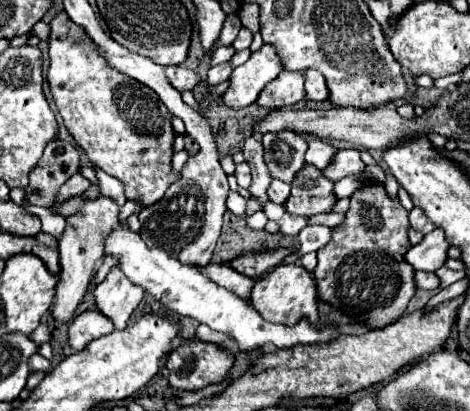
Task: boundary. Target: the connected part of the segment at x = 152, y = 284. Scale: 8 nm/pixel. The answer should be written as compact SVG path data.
M117 223L113 231L105 237L105 257L117 259L121 271L139 287L143 287L149 295L153 295L161 305L165 305L169 311L179 313L183 317L191 317L199 323L209 325L211 329L231 333L233 339L239 343L239 349L251 351L259 349L261 345L275 345L279 349L295 347L295 345L313 345L313 343L327 343L335 339L337 327L335 323L321 323L321 331L311 325L307 319L301 319L293 327L285 325L273 325L265 321L253 307L251 303L237 299L237 295L225 291L223 287L217 287L217 283L211 283L197 267L183 265L175 257L171 257L165 249L161 247L147 247L145 241L141 239L139 233L131 231L129 227Z

